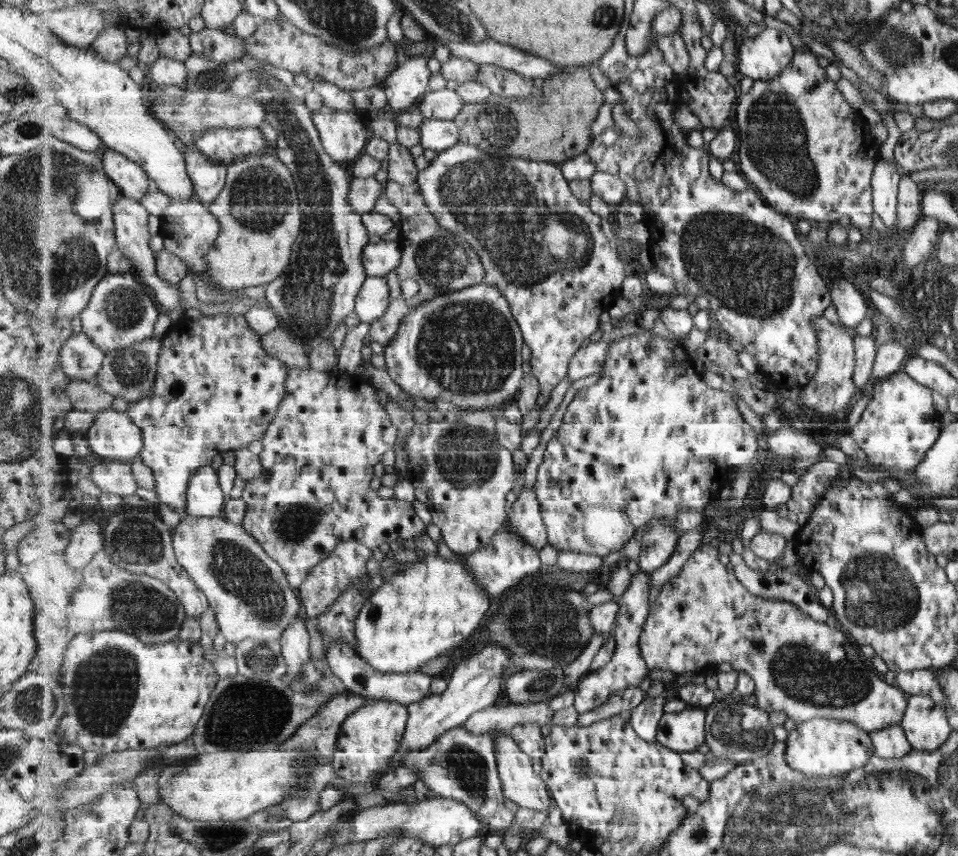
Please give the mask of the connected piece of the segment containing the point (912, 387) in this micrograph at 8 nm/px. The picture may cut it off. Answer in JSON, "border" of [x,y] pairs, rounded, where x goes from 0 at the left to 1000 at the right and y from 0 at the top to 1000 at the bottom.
{"border":[[[943,432],[923,439],[906,452],[907,470],[888,508],[904,528],[911,546],[932,548],[947,554],[959,542],[965,528],[978,512],[981,502],[981,482],[974,474],[972,456],[957,449]]]}

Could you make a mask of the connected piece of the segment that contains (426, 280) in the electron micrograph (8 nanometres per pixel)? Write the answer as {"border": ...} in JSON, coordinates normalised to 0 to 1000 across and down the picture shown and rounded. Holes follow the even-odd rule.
{"border":[[[415,165],[407,168],[404,199],[402,227],[416,245],[416,280],[422,299],[416,313],[403,325],[408,335],[406,362],[402,369],[398,369],[398,373],[391,374],[386,381],[386,397],[394,400],[399,407],[404,407],[410,401],[420,383],[419,379],[423,369],[429,367],[435,357],[439,357],[460,343],[477,341],[477,339],[485,339],[497,332],[503,332],[507,325],[505,308],[503,308],[498,291],[494,290],[485,278],[479,278],[466,269],[449,248],[447,236],[445,236],[437,215],[438,200],[433,192],[433,183],[428,176],[428,172]],[[425,325],[432,326],[437,332],[436,342],[429,348],[421,346],[421,327],[425,327]]]}

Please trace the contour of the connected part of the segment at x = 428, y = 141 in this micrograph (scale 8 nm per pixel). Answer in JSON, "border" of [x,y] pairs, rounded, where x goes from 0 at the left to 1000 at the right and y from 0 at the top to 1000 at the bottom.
{"border":[[[445,139],[439,153],[439,169],[457,180],[480,166],[479,146],[474,140]]]}

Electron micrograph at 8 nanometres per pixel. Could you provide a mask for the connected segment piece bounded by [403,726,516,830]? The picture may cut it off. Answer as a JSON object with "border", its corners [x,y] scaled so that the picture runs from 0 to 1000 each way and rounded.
{"border":[[[483,848],[473,850],[446,875],[426,880],[421,895],[429,897],[456,930],[475,933],[490,942],[509,966],[530,968],[539,963],[539,950],[527,944],[527,928],[520,901],[520,871],[513,856],[496,859]]]}

